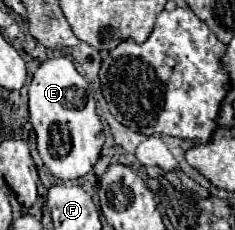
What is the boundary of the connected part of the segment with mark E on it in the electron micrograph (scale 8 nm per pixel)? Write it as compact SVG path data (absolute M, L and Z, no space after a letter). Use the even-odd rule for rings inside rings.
M66 56L50 58L40 64L28 88L30 122L38 140L38 154L56 180L76 180L86 176L96 164L104 136L96 114L96 100L88 94L88 84Z

